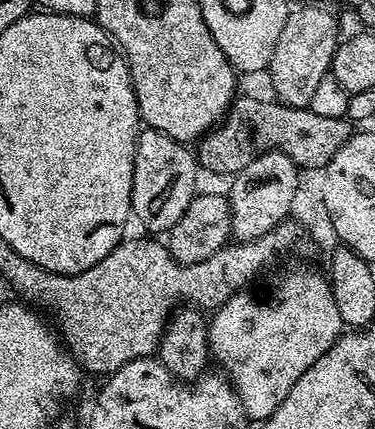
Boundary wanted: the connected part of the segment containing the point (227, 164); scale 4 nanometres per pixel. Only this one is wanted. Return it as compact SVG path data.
M240 94L232 99L223 122L216 123L197 143L197 163L200 168L235 176L249 161L266 151L285 153L304 172L322 172L337 157L341 145L353 134L353 124L346 117L321 117L305 107L288 107L285 103L254 99Z

